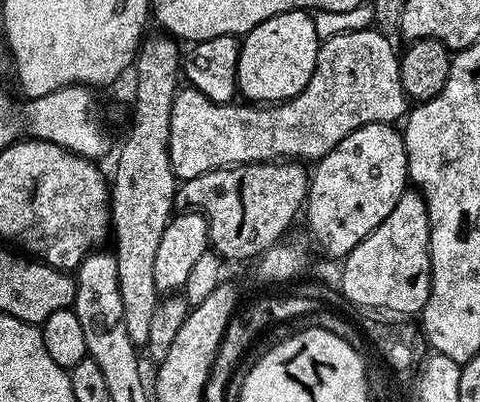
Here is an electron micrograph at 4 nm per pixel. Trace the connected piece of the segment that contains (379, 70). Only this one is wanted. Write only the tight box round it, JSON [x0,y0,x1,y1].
[171,28,409,179]

